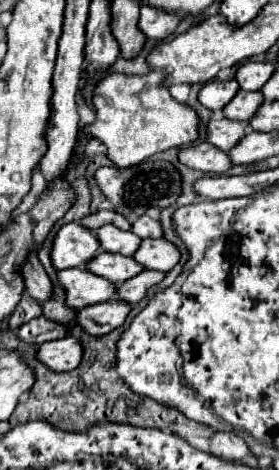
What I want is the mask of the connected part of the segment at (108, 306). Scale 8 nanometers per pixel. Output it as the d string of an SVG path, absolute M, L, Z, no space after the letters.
M111 298L107 302L101 304L93 304L93 306L85 306L79 310L77 320L83 324L83 328L89 334L109 334L111 330L119 328L125 318L131 312L131 304L121 300L121 298Z

